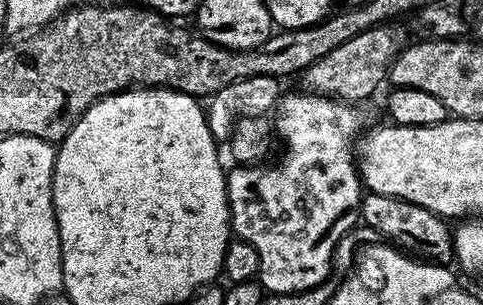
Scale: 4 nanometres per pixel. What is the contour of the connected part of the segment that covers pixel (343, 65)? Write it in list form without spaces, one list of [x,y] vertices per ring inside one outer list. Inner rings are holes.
[[[384,24],[374,26],[357,36],[353,40],[345,40],[333,52],[329,52],[321,60],[308,66],[301,75],[308,91],[334,98],[341,102],[360,104],[369,97],[382,82],[388,81],[393,60],[397,60],[403,47],[408,45],[409,37],[399,24]]]

